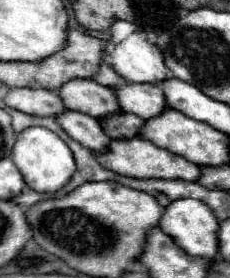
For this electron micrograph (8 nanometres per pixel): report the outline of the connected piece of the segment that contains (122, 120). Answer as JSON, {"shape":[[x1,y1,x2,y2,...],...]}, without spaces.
{"shape":[[121,113,101,119,101,125,105,133,109,133,109,137,113,139,133,139,139,137,139,127,143,127,143,121,137,115]]}

